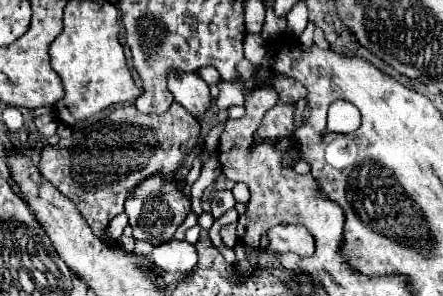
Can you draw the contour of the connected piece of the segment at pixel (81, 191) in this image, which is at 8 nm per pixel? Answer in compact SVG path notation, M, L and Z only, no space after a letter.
M178 102L170 106L164 114L140 114L134 104L118 106L100 120L92 122L86 128L74 130L74 136L68 140L60 140L56 146L44 146L38 170L44 180L52 182L68 200L72 200L78 208L78 212L84 216L88 226L96 236L102 236L114 216L124 212L124 200L128 198L130 190L140 184L144 178L162 172L164 176L172 178L176 170L182 166L182 162L198 150L200 144L200 124L186 108L182 108Z

